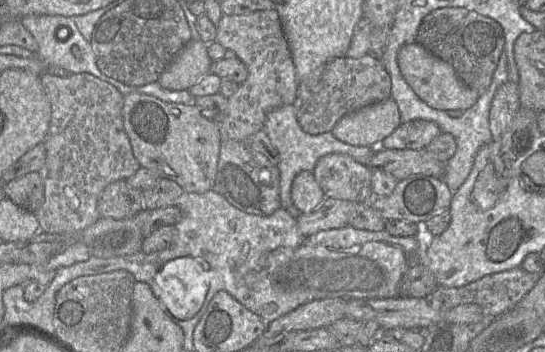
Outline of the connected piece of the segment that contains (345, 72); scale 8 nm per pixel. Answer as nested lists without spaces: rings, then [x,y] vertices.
[[[368,53],[358,58],[339,57],[331,60],[322,67],[321,76],[313,86],[299,82],[293,106],[302,130],[310,135],[318,135],[331,132],[335,124],[346,114],[388,98],[391,98],[390,76],[381,61]]]

